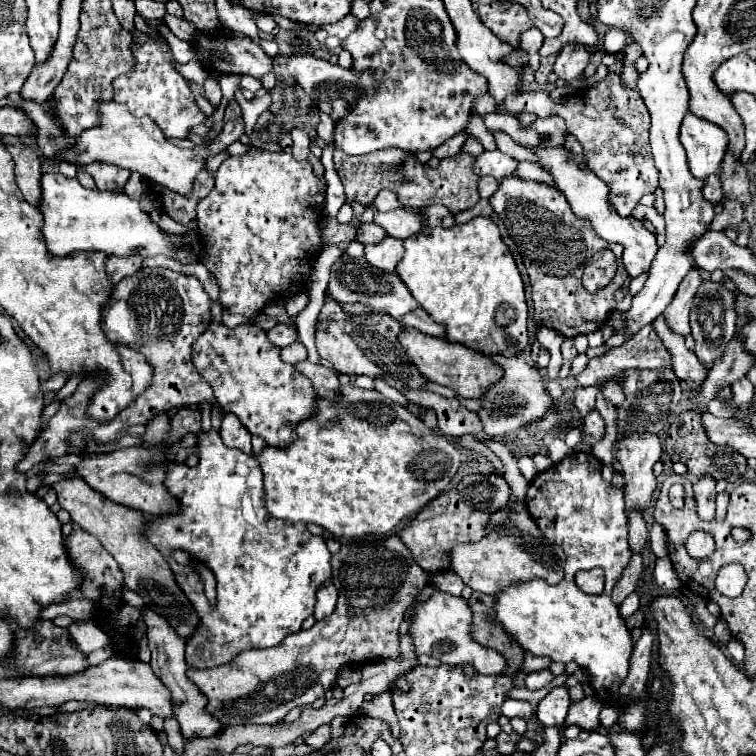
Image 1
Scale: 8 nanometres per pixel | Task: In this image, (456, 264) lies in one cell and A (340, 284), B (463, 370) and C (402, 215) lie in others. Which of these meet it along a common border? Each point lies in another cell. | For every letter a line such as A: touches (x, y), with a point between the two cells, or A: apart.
A: touches (407, 288)
B: touches (467, 346)
C: touches (415, 234)

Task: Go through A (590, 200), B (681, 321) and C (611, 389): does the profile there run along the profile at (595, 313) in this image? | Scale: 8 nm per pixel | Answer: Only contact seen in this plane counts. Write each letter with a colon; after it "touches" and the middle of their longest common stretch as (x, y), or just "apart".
A: touches (574, 214)
B: apart
C: apart

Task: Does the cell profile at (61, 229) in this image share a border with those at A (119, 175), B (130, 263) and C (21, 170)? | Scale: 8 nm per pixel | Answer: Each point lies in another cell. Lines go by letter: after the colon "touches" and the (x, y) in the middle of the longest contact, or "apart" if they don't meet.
A: touches (108, 189)
B: touches (127, 256)
C: touches (40, 189)

